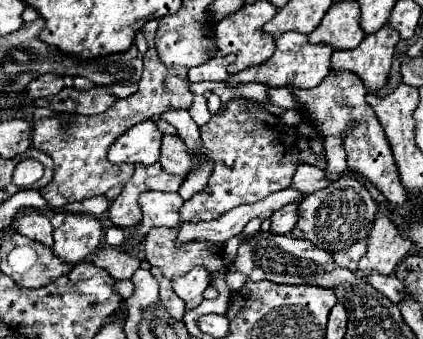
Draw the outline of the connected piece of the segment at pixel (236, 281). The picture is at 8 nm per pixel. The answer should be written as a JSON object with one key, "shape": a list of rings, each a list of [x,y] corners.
{"shape":[[[227,271],[226,283],[232,291],[239,290],[243,283],[247,281],[247,276],[238,271]]]}

